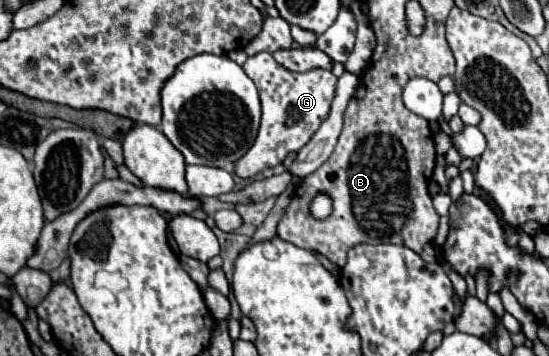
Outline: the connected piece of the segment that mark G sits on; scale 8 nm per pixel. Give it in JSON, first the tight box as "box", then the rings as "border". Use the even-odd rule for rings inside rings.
{"box":[235,52,337,178],"border":[[[259,52],[247,58],[243,70],[255,82],[263,106],[263,118],[255,144],[235,164],[237,176],[251,178],[259,174],[263,168],[281,164],[287,158],[287,154],[299,152],[309,142],[309,138],[315,134],[315,130],[329,112],[337,78],[333,76],[331,70],[325,72],[323,68],[313,68],[309,72],[299,74],[289,72],[281,64],[277,64],[269,52]]]}

